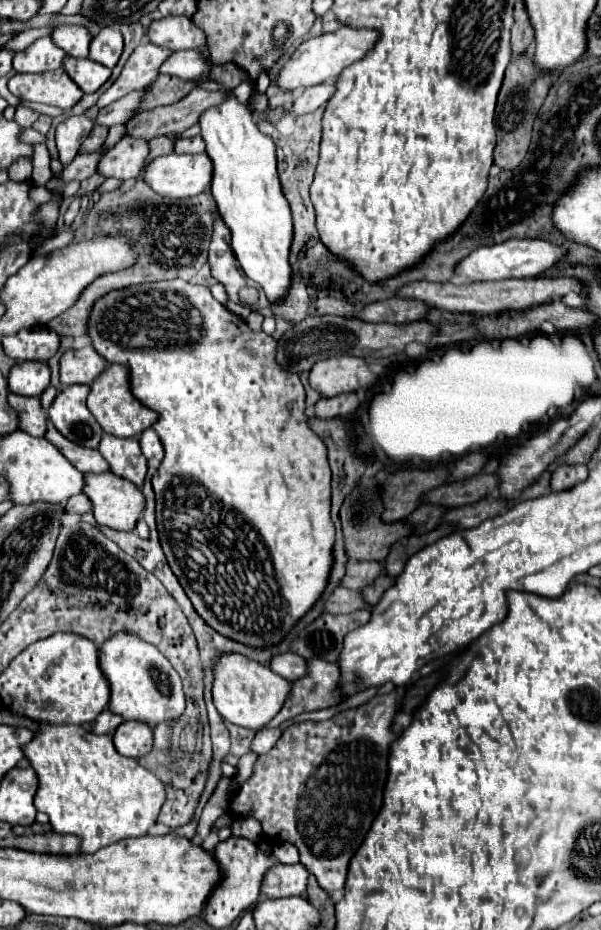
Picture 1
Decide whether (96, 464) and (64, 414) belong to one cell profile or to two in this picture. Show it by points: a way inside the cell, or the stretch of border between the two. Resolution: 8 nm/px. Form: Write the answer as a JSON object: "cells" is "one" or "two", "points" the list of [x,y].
{"cells":"two","points":[[48,421],[52,422],[53,426],[66,439],[84,447],[98,448]]}

